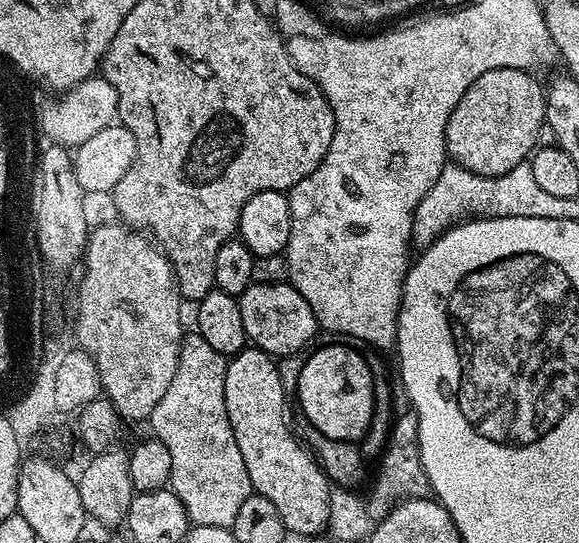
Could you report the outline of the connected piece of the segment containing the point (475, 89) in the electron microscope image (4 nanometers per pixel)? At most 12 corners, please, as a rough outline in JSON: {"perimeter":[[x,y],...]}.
{"perimeter":[[501,67],[468,85],[446,154],[473,175],[529,160],[544,87]]}

